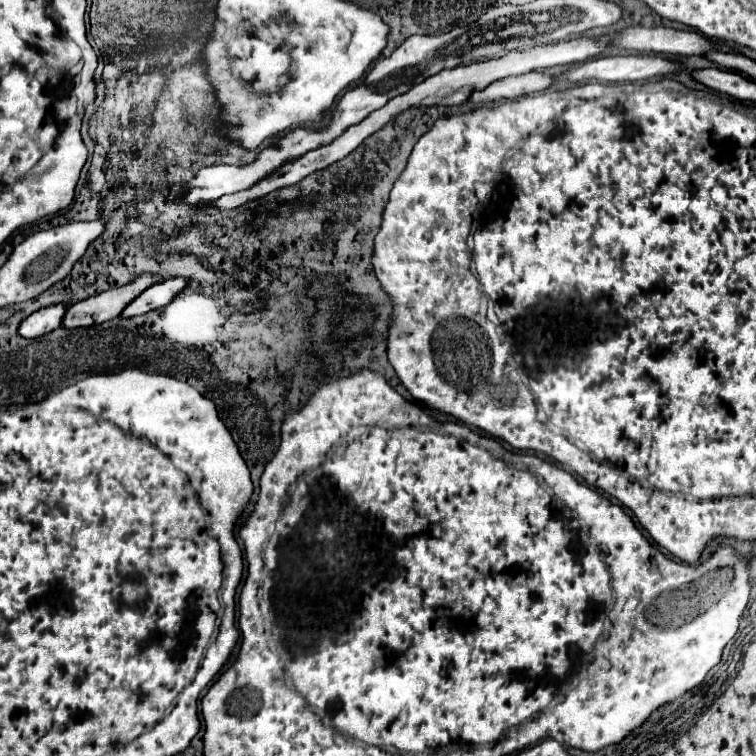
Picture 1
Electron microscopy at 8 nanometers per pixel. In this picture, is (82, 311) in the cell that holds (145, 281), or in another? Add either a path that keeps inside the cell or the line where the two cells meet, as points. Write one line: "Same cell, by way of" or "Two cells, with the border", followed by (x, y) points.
Same cell, by way of (113, 303)

